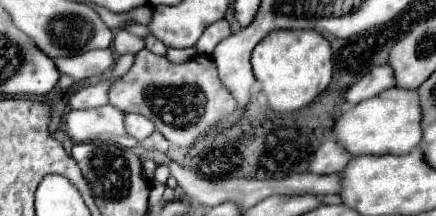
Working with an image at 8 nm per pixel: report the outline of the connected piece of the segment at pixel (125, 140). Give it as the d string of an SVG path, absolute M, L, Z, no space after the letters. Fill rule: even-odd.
M103 106L93 110L71 110L65 116L65 130L75 142L115 142L123 148L137 146L137 140L125 132L125 112L115 106Z

